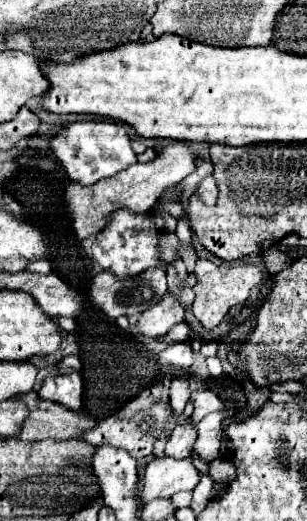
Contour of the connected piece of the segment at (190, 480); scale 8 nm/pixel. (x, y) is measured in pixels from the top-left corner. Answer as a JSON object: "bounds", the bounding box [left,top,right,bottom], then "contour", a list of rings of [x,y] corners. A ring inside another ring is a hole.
{"bounds":[140,459,198,503],"contour":[[[154,459],[146,465],[144,479],[142,479],[142,489],[140,489],[140,499],[142,503],[150,503],[152,499],[168,499],[174,493],[180,491],[192,491],[198,483],[198,469],[192,465],[192,459]]]}

